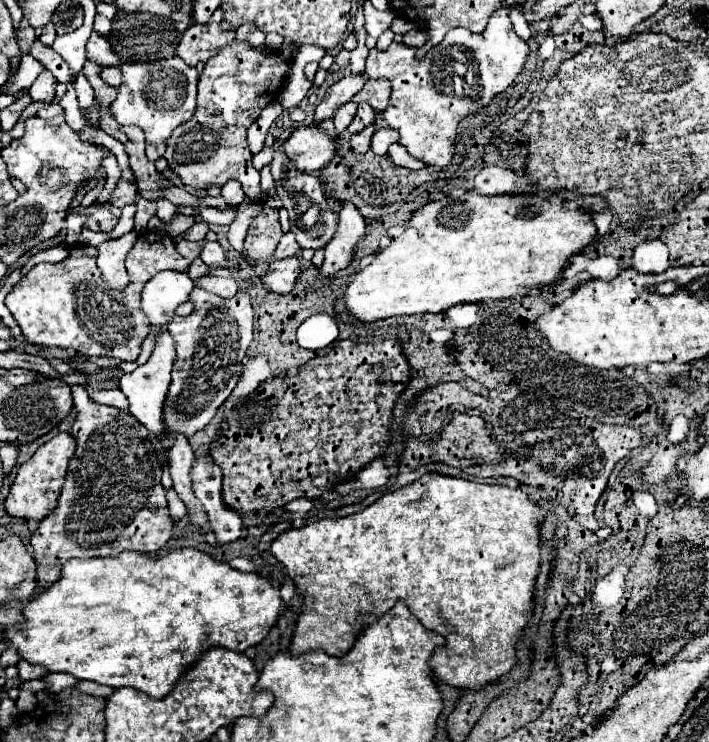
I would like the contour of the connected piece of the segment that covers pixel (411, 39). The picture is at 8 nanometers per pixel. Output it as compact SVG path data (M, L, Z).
M413 29L403 37L403 43L409 47L421 47L425 43L425 31L423 29Z

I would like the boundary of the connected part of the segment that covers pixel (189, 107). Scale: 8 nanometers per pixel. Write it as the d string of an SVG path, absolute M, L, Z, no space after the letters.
M91 33L87 41L87 57L97 63L99 67L119 67L123 75L123 83L119 87L117 99L111 105L113 117L121 125L135 125L143 129L147 143L163 143L169 139L171 131L189 121L195 113L195 95L197 95L197 81L199 73L195 67L187 65L179 57L149 61L149 63L127 63L115 55L111 45L99 33Z

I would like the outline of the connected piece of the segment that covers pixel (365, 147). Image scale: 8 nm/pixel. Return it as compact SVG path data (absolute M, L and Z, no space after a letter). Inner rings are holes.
M369 125L369 127L365 127L361 133L351 135L351 139L349 139L351 149L353 149L357 155L367 153L367 151L369 151L369 147L371 147L371 137L373 137L373 133L375 133L375 131L377 131L377 125Z

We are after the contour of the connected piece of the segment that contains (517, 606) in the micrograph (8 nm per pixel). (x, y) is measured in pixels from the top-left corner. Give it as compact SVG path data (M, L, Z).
M429 473L423 475L419 481L401 487L393 493L383 495L379 501L375 501L371 507L367 507L365 511L351 515L351 517L343 517L343 519L321 519L315 521L307 527L301 529L289 529L285 533L281 533L273 545L271 545L271 553L287 567L287 575L295 581L297 589L305 595L305 605L303 611L299 615L297 621L297 631L295 637L291 641L291 653L305 653L305 651L313 651L313 649L323 649L329 655L335 657L343 657L355 643L357 635L361 633L361 629L373 621L377 621L381 615L385 615L389 609L393 609L393 605L403 599L405 605L409 607L409 611L423 623L423 627L443 635L447 639L445 647L439 647L433 657L431 657L431 669L435 673L435 677L451 687L459 687L459 689L483 689L485 685L497 683L503 675L507 675L515 665L517 665L517 655L515 655L515 645L521 637L521 631L527 627L527 623L531 621L533 615L533 599L535 599L535 581L539 575L539 565L541 565L541 521L545 519L547 509L533 505L529 501L529 497L521 491L521 489L509 489L509 487L501 487L501 485L485 485L485 483L473 483L467 479L457 479L457 477L445 477L445 475L437 475L437 473Z

